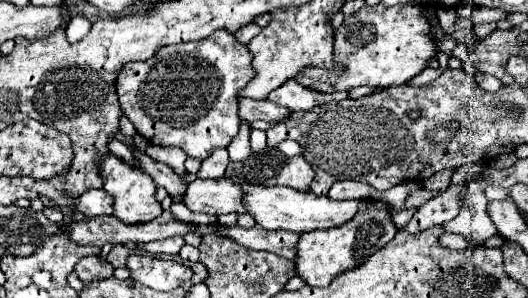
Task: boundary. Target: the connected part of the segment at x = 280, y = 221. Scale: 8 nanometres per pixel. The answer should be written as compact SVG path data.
M232 175L230 179L244 187L244 193L246 193L244 203L248 203L248 213L252 213L256 217L256 223L262 225L264 229L286 229L294 233L304 233L304 231L314 231L314 229L340 227L346 221L354 219L362 203L360 199L332 201L328 197L316 197L312 193L292 191L290 187L250 187L236 175Z

